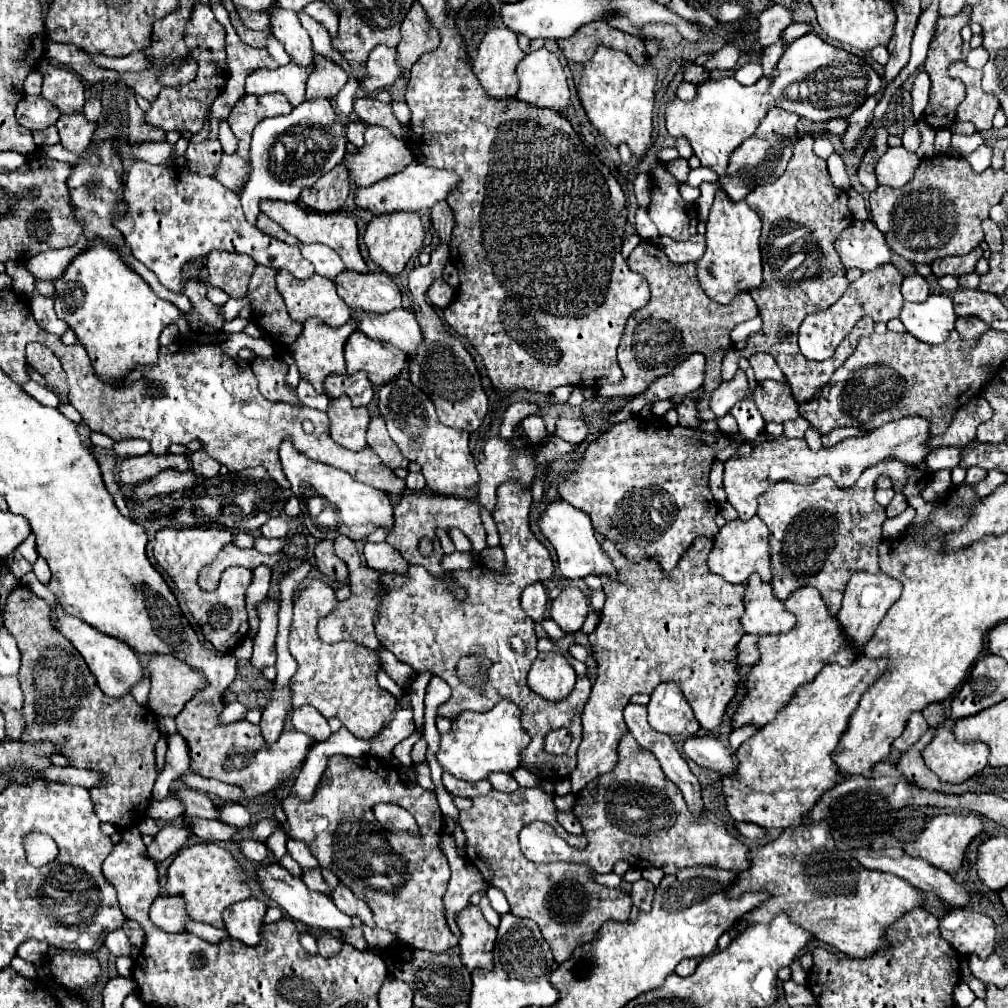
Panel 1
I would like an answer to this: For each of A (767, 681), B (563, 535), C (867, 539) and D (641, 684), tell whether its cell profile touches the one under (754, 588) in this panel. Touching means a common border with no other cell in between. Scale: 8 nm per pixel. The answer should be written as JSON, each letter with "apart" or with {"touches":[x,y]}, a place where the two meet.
{"A":{"touches":[784,631]},"B":"apart","C":{"touches":[774,593]},"D":{"touches":[743,610]}}

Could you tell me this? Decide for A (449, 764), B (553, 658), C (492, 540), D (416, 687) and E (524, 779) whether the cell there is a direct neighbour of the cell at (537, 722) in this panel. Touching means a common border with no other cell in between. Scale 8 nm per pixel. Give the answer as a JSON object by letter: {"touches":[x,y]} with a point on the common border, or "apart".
{"A":{"touches":[521,720]},"B":{"touches":[542,695]},"C":{"touches":[496,527]},"D":{"touches":[426,670]},"E":{"touches":[531,771]}}

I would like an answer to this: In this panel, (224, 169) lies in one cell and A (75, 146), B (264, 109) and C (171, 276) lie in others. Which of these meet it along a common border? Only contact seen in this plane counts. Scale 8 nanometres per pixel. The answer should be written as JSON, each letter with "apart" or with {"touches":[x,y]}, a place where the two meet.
{"A":"apart","B":{"touches":[241,157]},"C":{"touches":[223,184]}}

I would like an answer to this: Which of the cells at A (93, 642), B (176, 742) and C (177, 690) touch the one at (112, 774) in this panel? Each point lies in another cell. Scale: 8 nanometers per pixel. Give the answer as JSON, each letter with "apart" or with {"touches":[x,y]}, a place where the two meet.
{"A":{"touches":[87,666]},"B":{"touches":[153,785]},"C":{"touches":[151,711]}}

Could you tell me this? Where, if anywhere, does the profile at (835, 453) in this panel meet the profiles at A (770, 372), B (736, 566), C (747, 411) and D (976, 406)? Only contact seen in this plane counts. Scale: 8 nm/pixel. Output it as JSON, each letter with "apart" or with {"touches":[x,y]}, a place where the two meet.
{"A":"apart","B":{"touches":[748,519]},"C":{"touches":[755,438]},"D":{"touches":[928,444]}}

